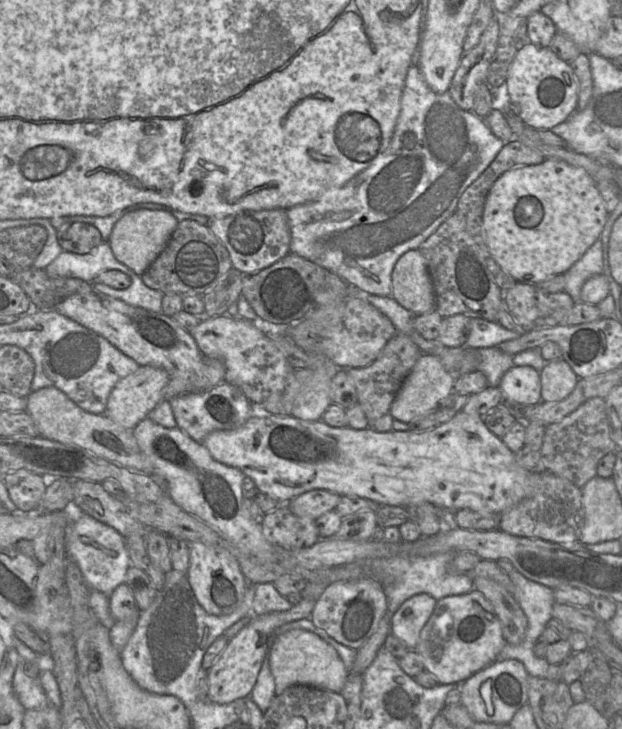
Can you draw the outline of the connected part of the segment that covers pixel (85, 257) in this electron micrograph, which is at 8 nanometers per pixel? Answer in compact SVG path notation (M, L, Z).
M102 242L87 254L76 254L62 251L46 268L46 274L51 278L77 278L90 284L102 272L118 270L131 279L132 270L119 262L108 242Z

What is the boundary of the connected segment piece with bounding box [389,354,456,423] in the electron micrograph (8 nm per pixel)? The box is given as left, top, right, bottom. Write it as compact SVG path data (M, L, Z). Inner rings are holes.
M422 354L404 380L390 407L389 414L398 421L411 423L433 413L441 401L454 392L455 382L456 380L445 370L438 357Z

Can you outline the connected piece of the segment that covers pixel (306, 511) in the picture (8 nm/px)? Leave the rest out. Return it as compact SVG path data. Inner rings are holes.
M313 489L304 492L286 503L290 511L299 517L316 520L322 514L335 510L340 495L324 490Z

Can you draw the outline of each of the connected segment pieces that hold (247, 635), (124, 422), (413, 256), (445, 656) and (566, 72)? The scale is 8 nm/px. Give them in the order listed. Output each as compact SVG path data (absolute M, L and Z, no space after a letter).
M302 598L285 611L255 615L234 637L227 641L224 650L208 669L208 699L217 704L227 704L249 697L256 683L263 660L268 653L268 640L274 631L289 622L309 618L317 598Z
M140 366L115 385L104 414L119 426L134 429L160 403L169 380L162 368Z
M418 249L407 251L396 262L391 296L417 315L436 310L436 295L427 261Z
M474 589L436 602L414 651L422 657L426 671L433 674L440 684L450 684L464 682L495 662L505 644L501 624L491 603Z
M531 42L518 49L508 68L505 86L511 110L534 129L550 130L568 119L577 108L579 84L570 64L549 48Z

